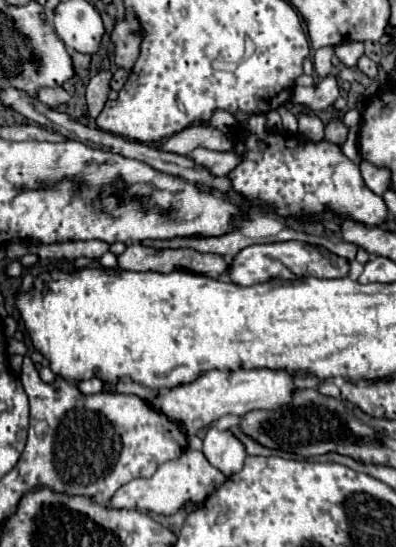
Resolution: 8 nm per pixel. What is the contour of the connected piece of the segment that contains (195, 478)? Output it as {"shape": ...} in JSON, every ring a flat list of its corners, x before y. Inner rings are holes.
{"shape":[[187,449,179,459,163,463,151,479,133,479,117,489,117,493,109,499,111,509,137,509,137,511,153,511,163,515,173,515,183,509,183,503,195,499,195,503,203,503,227,477,215,469,201,451]]}

